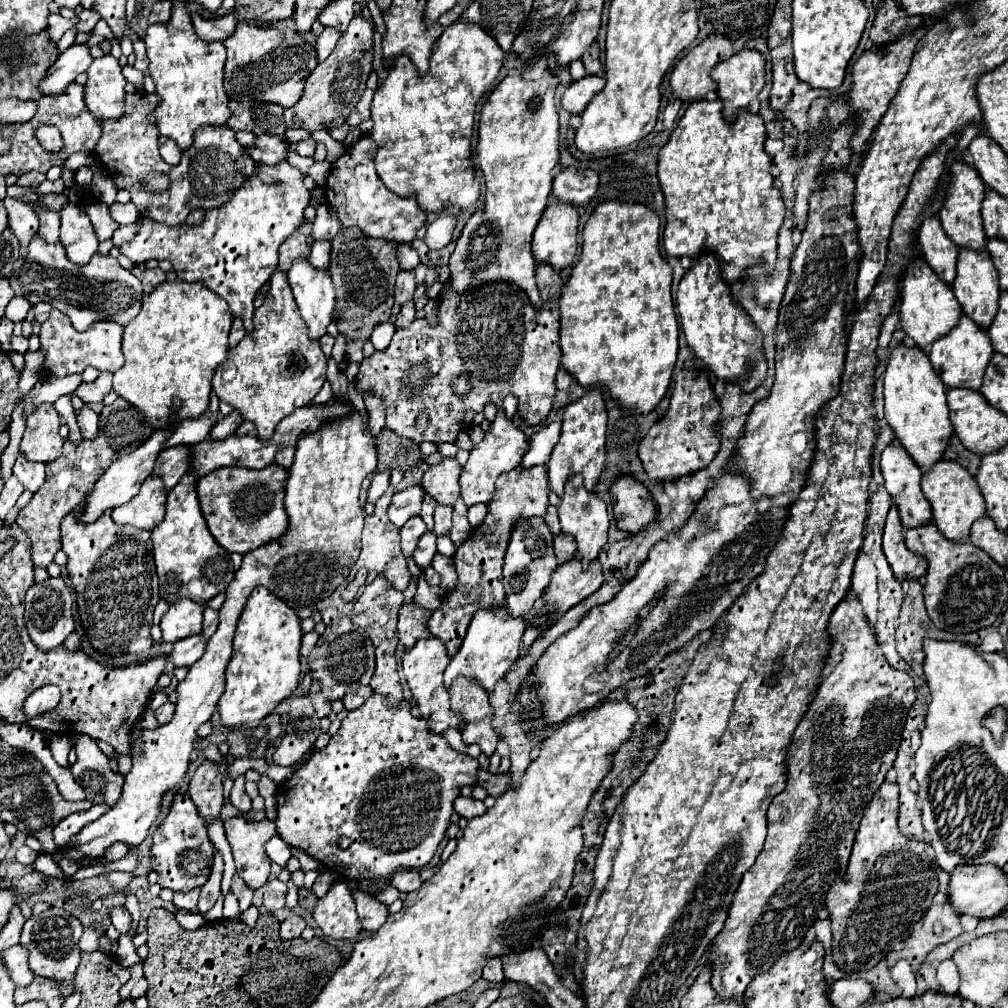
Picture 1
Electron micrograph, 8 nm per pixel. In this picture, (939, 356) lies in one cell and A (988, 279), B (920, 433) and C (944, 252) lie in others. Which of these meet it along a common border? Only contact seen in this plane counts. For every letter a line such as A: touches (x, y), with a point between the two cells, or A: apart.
A: touches (974, 322)
B: touches (936, 372)
C: apart

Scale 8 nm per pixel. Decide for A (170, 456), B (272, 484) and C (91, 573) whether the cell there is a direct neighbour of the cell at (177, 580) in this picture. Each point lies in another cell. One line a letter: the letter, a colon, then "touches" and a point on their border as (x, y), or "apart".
A: touches (180, 478)
B: touches (206, 522)
C: touches (154, 564)

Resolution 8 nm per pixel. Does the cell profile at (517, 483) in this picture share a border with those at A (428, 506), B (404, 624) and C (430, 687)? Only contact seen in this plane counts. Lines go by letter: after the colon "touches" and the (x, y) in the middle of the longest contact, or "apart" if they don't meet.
A: apart
B: touches (427, 624)
C: touches (444, 644)

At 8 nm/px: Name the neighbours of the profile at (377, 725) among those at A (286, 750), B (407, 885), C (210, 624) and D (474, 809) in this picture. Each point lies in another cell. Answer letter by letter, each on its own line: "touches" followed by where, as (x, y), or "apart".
A: touches (304, 758)
B: touches (404, 869)
C: apart
D: touches (453, 803)

